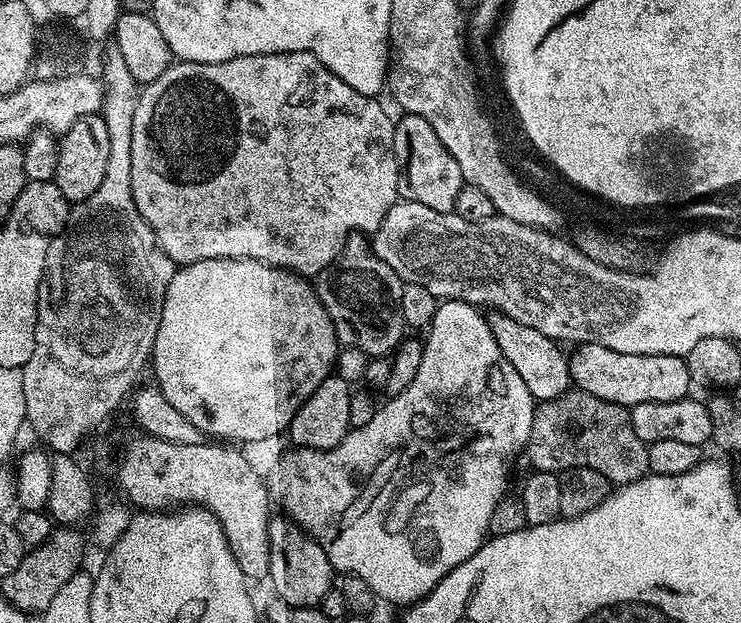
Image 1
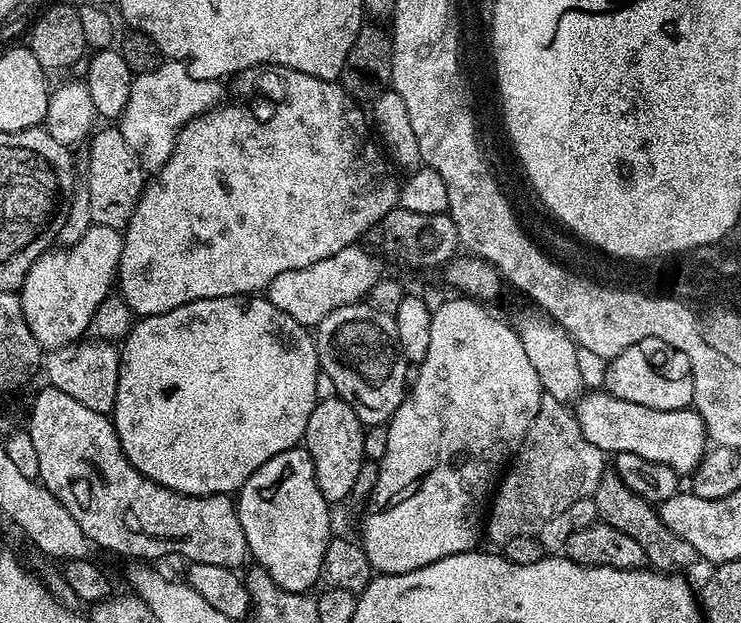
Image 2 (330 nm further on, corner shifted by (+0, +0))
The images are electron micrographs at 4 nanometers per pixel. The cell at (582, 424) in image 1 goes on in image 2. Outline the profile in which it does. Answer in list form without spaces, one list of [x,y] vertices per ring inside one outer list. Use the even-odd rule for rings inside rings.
[[[605,471],[604,477],[600,479],[596,487],[594,499],[597,517],[603,523],[622,530],[622,534],[630,534],[630,538],[634,538],[634,542],[642,546],[648,564],[653,569],[669,574],[684,574],[692,563],[697,563],[698,557],[694,546],[690,546],[690,542],[682,542],[678,534],[671,532],[662,522],[659,511],[649,504],[646,498],[634,494],[634,490],[626,486],[626,482],[617,478],[615,471]]]

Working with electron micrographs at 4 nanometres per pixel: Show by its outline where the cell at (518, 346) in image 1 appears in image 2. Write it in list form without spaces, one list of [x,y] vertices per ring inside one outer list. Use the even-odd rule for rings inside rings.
[[[603,390],[587,392],[575,401],[574,415],[582,434],[586,434],[586,439],[594,442],[598,450],[605,454],[638,454],[638,458],[670,466],[677,474],[692,474],[699,468],[710,441],[704,419],[691,407],[654,410],[650,406],[638,406],[638,402],[614,398]]]

